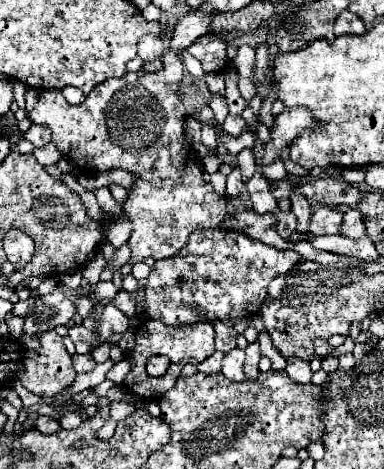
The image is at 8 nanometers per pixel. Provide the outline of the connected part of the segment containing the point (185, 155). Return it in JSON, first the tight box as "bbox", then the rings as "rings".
{"bbox":[29,55,225,265],"rings":[[[165,55],[163,69],[157,73],[147,73],[143,69],[127,73],[119,79],[107,79],[97,85],[81,105],[69,105],[59,89],[43,91],[37,105],[29,113],[33,123],[47,125],[53,133],[55,147],[65,153],[77,169],[87,173],[103,173],[111,169],[127,169],[137,175],[131,185],[131,193],[125,205],[121,205],[123,215],[133,221],[133,235],[127,241],[131,247],[129,263],[135,265],[147,257],[167,259],[185,247],[189,235],[195,229],[219,227],[225,221],[225,199],[221,199],[211,185],[203,181],[203,171],[199,167],[199,157],[195,155],[191,143],[185,137],[185,107],[177,95],[179,81],[183,77],[183,61],[179,55]]]}

